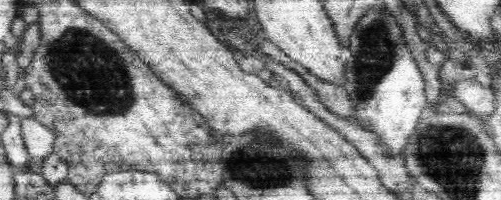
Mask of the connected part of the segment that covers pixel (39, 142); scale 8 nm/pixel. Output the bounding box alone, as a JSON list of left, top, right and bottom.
[22,118,54,157]

